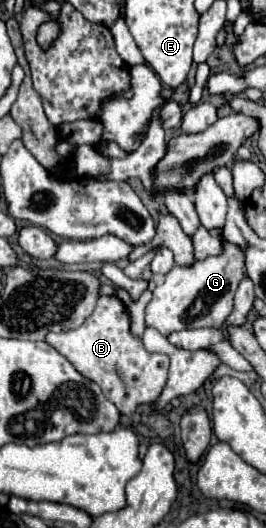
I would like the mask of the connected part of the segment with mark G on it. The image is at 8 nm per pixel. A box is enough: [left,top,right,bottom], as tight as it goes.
[146,240,248,336]

